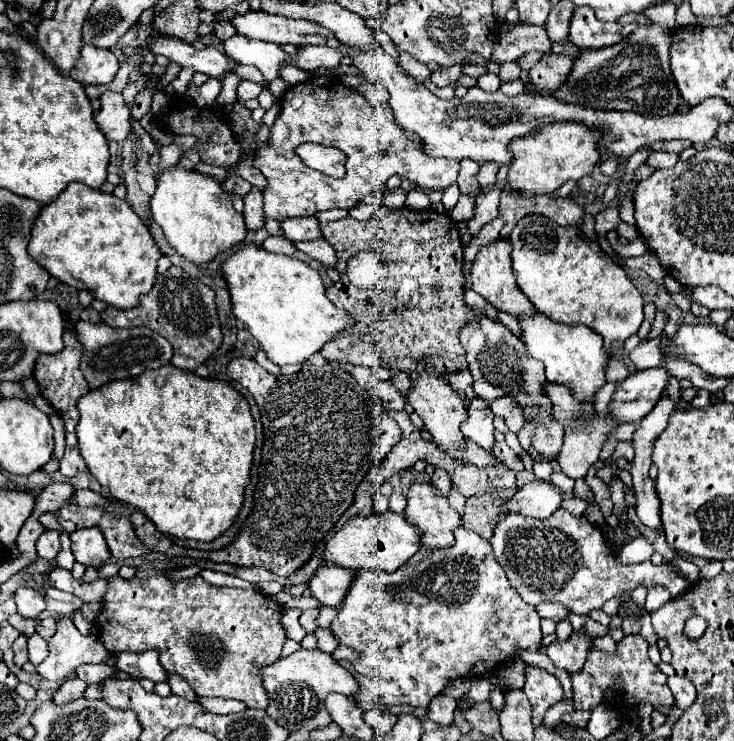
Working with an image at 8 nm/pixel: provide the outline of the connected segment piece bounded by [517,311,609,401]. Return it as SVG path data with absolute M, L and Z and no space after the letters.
M531 313L529 317L517 317L521 325L521 341L533 359L545 365L547 381L565 385L579 401L593 401L599 387L605 385L605 365L609 357L603 351L603 339L587 329L587 325L559 325L543 313Z

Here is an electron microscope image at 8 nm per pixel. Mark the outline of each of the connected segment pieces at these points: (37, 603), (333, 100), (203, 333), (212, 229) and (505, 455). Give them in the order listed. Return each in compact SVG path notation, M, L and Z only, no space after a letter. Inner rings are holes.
M19 587L15 593L17 613L23 617L39 617L39 613L45 611L45 595L31 587Z
M317 75L285 91L271 135L267 143L255 151L253 167L267 179L263 191L265 215L283 221L287 217L311 217L327 209L351 209L369 193L379 191L393 175L431 191L445 191L457 181L459 161L427 157L427 153L395 125L395 117L391 117L387 107L373 107L367 97L345 87L339 77ZM307 141L341 149L347 155L345 177L327 177L307 167L295 153L295 149Z
M171 267L165 275L157 275L155 287L149 295L143 295L141 303L135 309L123 311L115 307L107 307L101 313L101 321L111 327L137 327L145 325L159 335L167 337L173 345L171 363L185 371L195 371L203 365L213 351L221 345L221 325L215 307L215 291L203 285L199 279L189 277L181 267Z
M181 165L167 167L157 175L157 189L151 197L151 215L161 225L171 247L195 263L211 261L219 251L231 249L247 235L243 215L233 209L233 195L223 189L221 181Z
M495 433L495 445L493 445L493 453L497 457L499 463L503 463L505 467L509 467L511 471L523 471L523 463L521 459L511 451L511 447L505 443L503 433Z

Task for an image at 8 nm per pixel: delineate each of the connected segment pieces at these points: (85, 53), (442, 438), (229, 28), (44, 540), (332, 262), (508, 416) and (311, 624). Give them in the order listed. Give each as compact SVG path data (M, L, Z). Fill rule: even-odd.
M84 44L79 61L69 75L83 85L89 83L97 85L97 83L109 83L115 77L117 69L119 69L119 61L109 49Z
M423 367L417 371L417 377L411 381L411 389L407 393L409 405L419 413L419 417L425 421L425 429L431 433L431 439L443 447L443 449L459 449L465 443L465 437L461 433L461 423L467 419L465 403L463 399L451 389L451 385L445 381L443 375L435 373L431 367Z
M215 23L215 37L219 39L219 41L227 41L229 37L233 37L237 31L233 29L233 25L231 23Z
M45 531L37 541L37 555L45 561L53 561L59 553L59 531Z
M323 237L316 240L301 241L301 243L295 243L295 245L297 245L297 249L305 251L308 256L319 261L327 268L335 269L337 263L336 253Z
M504 396L497 401L497 409L491 409L493 415L505 417L505 423L509 425L511 433L517 433L523 425L525 425L525 417L523 417L523 407L515 401L514 397Z
M307 609L307 611L303 611L301 613L301 617L299 617L299 623L301 623L301 627L307 631L307 633L313 633L315 631L315 617L319 615L319 609Z

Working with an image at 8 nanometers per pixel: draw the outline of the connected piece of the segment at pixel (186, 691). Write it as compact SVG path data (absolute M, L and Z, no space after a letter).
M167 673L167 683L169 683L169 687L171 687L171 691L175 693L175 695L179 695L179 697L185 697L185 699L195 699L195 693L193 693L193 689L187 685L187 681L183 679L183 677L179 677L177 673Z

